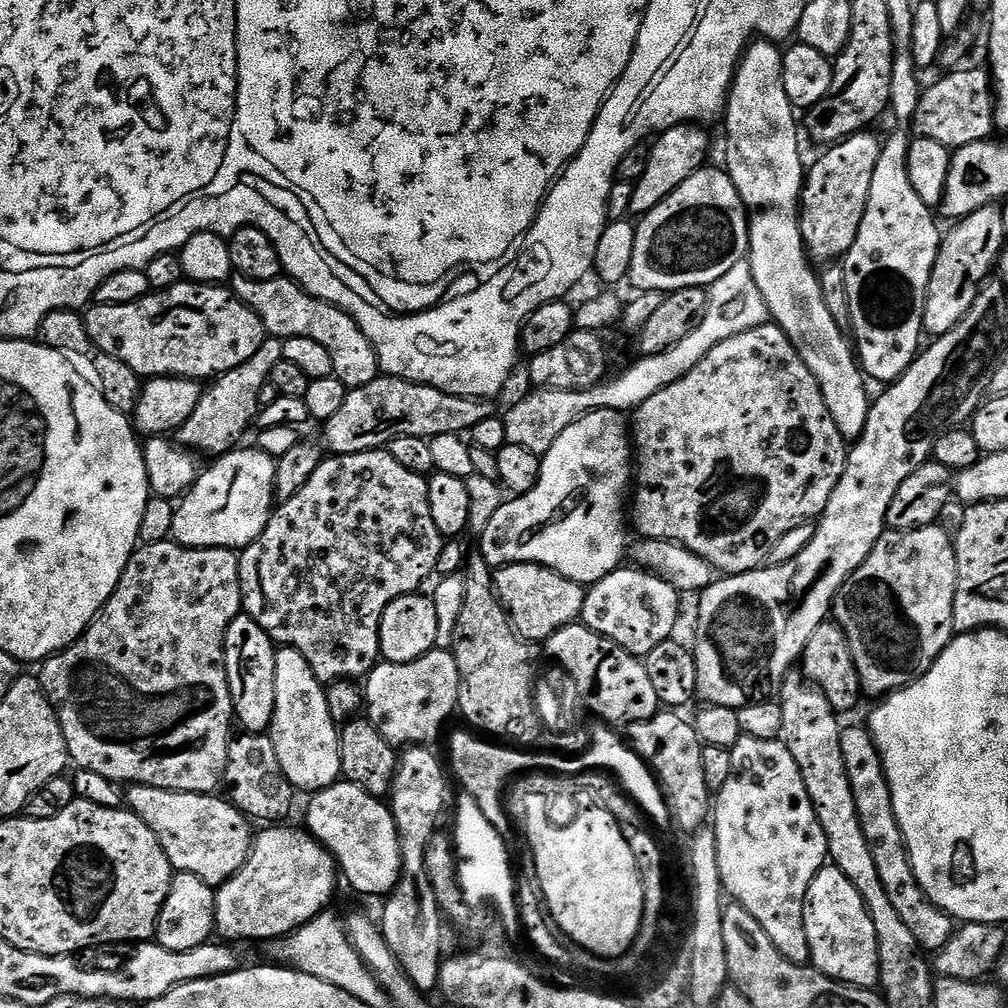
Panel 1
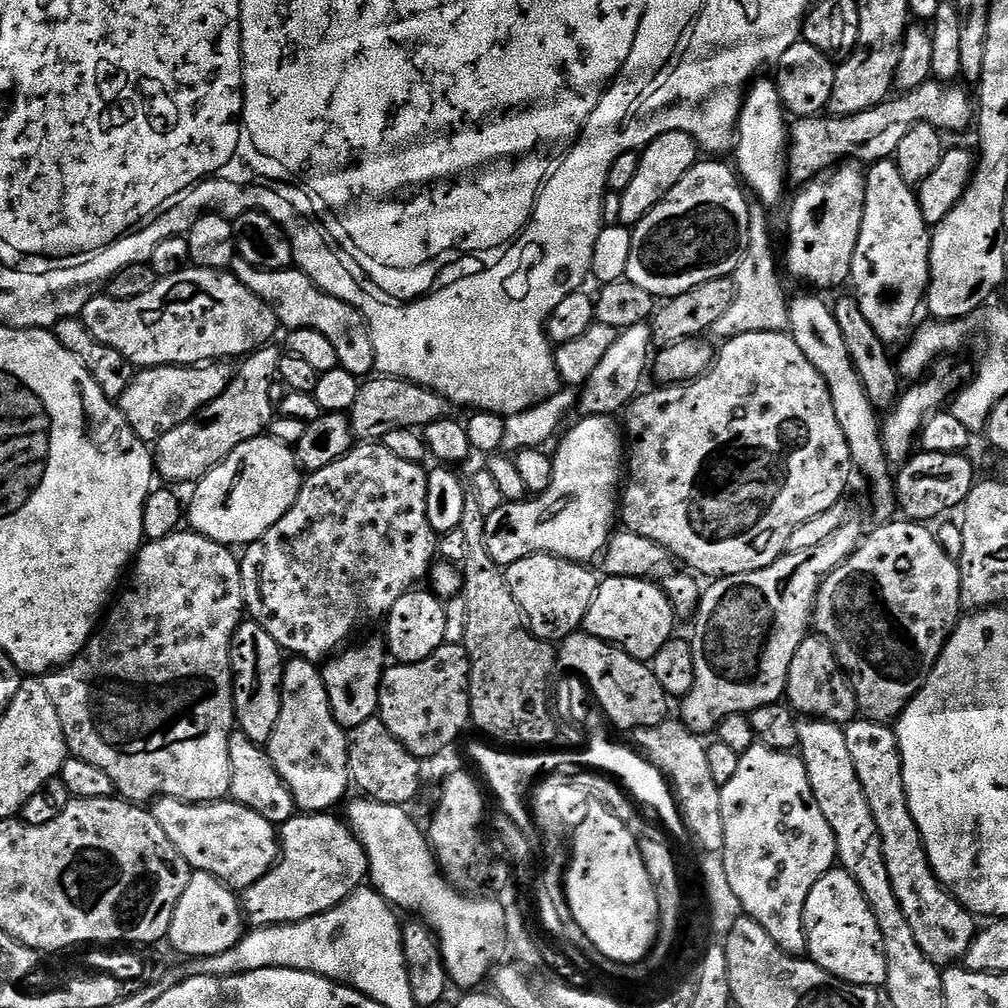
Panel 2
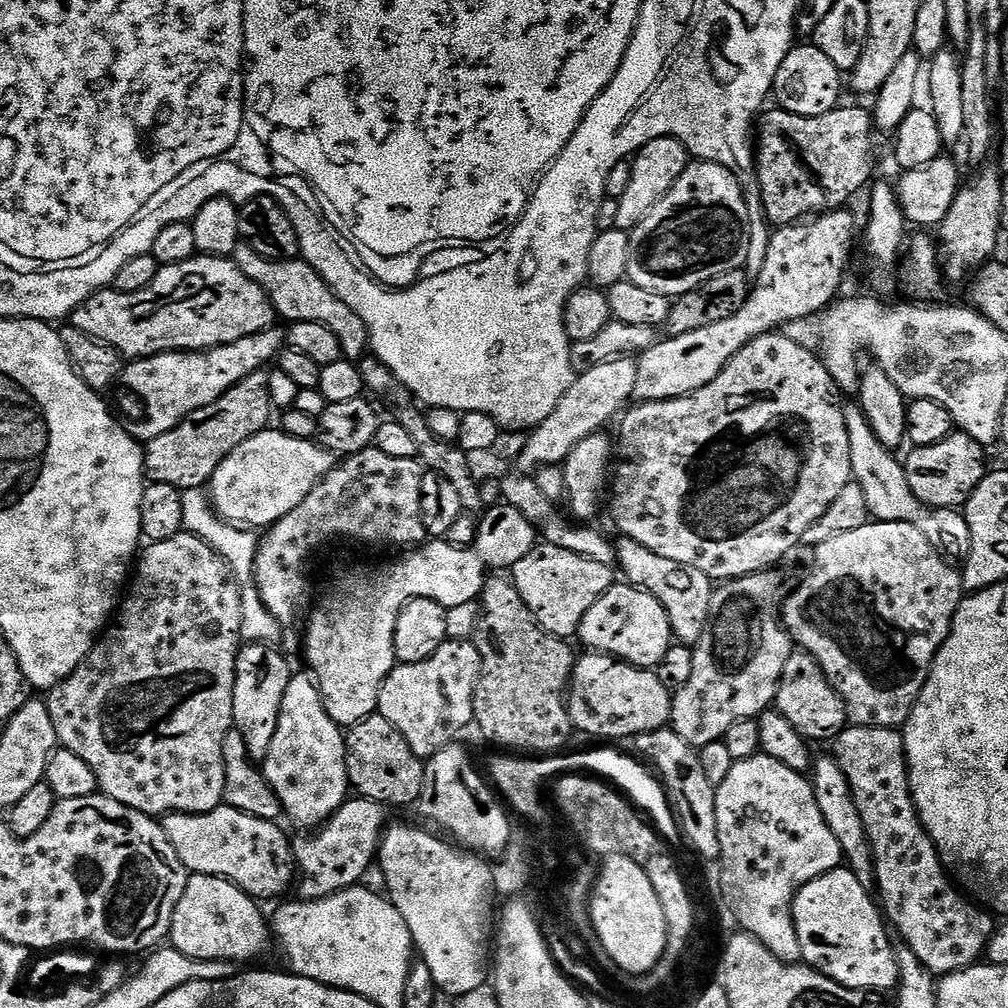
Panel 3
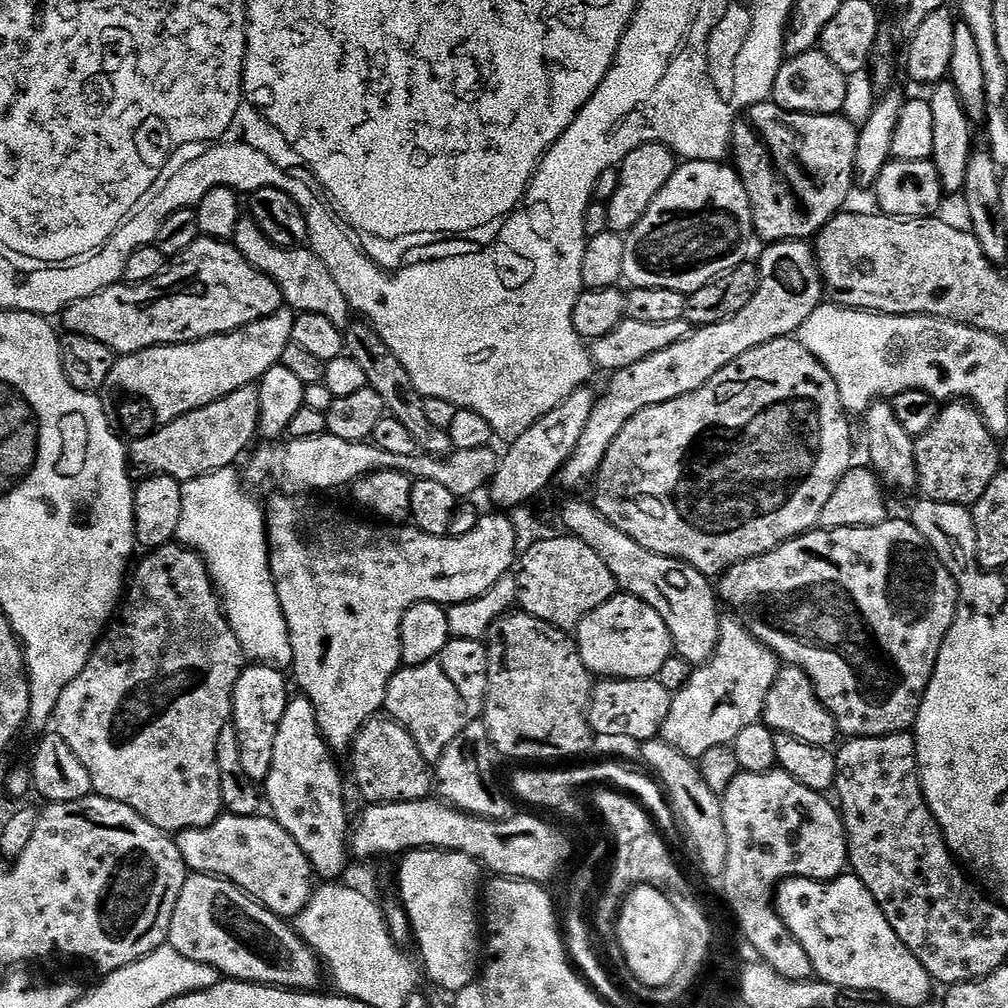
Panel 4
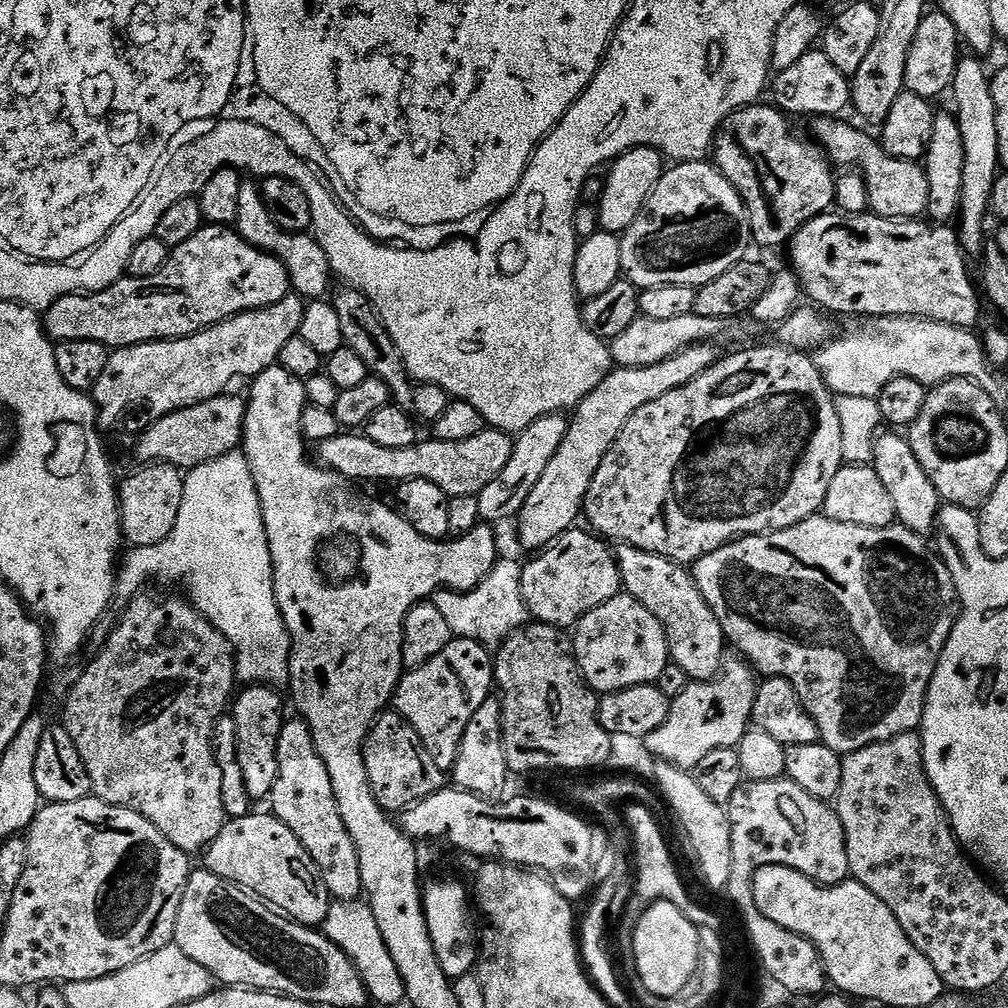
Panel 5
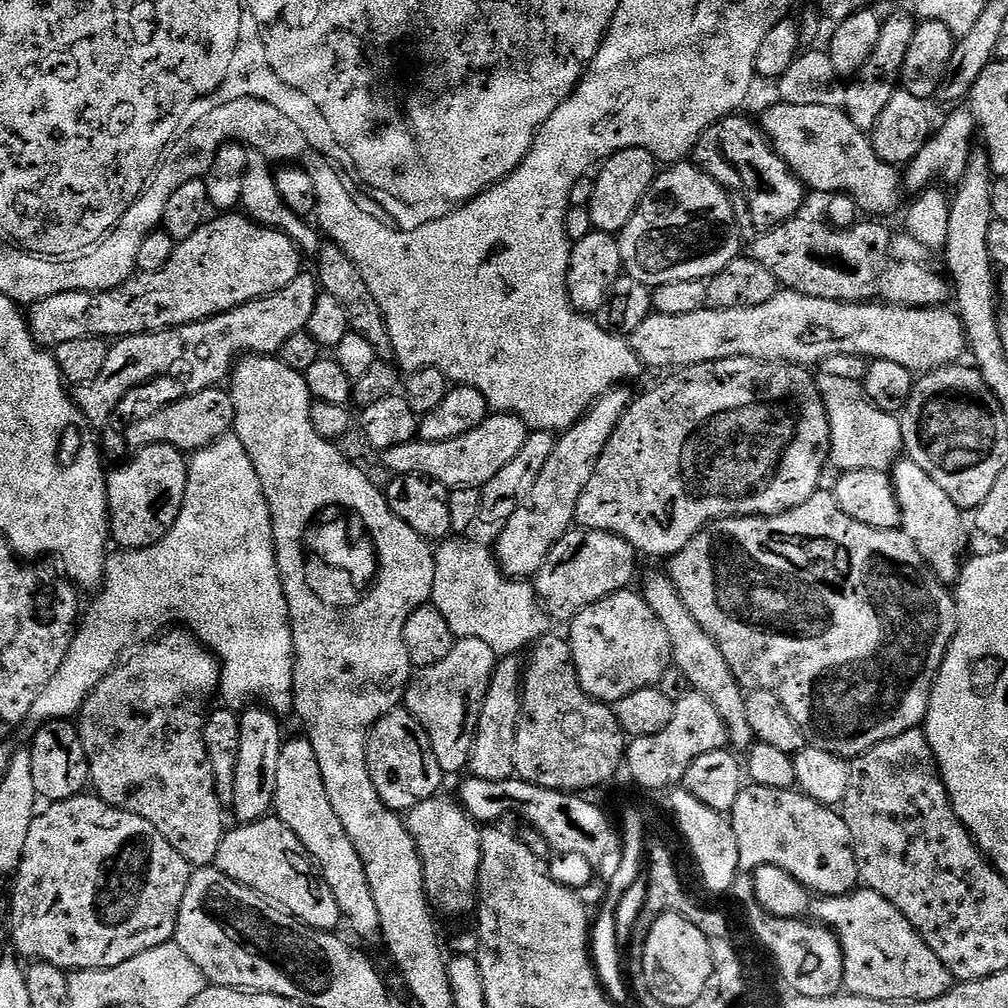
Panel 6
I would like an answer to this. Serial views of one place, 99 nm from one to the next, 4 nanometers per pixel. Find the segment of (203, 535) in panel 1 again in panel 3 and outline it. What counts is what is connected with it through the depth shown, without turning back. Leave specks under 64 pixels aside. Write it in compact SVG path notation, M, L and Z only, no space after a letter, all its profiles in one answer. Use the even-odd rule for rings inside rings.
M265 430L254 434L224 459L214 470L210 481L210 499L216 515L229 524L247 526L252 530L267 530L279 522L294 506L302 506L306 494L330 470L338 458L315 439L303 440L287 436L283 430Z

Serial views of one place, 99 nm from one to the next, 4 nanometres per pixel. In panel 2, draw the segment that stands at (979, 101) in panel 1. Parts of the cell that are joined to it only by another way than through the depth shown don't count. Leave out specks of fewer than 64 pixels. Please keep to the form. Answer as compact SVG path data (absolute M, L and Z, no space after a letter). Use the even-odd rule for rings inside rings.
M929 82L918 86L913 92L905 92L889 98L883 104L853 116L827 118L823 115L806 116L791 125L788 136L786 172L789 177L803 186L833 171L841 162L851 158L864 166L871 166L877 160L895 157L898 142L915 124L929 124L940 129L941 133L964 132L974 124L974 100L962 89L948 82Z

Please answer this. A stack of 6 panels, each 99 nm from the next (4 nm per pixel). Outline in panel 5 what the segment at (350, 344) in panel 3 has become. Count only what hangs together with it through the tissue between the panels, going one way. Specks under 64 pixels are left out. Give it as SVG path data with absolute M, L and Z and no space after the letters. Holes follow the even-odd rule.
M241 183L238 190L238 218L234 225L236 233L246 238L250 246L269 252L282 262L282 266L286 266L292 283L292 292L295 295L304 297L308 302L325 299L329 295L328 287L331 286L332 280L334 281L334 273L326 250L316 241L315 236L308 232L282 230L282 226L278 226L278 222L270 218L270 210L266 210L266 202L260 193L259 183L252 183Z

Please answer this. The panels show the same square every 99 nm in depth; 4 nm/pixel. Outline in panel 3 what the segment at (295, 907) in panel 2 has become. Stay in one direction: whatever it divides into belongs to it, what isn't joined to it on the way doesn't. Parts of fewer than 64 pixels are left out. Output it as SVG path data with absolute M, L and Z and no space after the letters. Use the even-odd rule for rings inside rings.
M349 798L344 805L336 811L330 819L324 821L319 828L311 834L300 834L292 840L292 854L296 857L298 869L298 888L300 884L299 899L317 900L335 892L341 892L343 888L355 888L360 880L368 872L368 867L373 867L378 856L380 841L386 831L389 809L383 804L363 798Z

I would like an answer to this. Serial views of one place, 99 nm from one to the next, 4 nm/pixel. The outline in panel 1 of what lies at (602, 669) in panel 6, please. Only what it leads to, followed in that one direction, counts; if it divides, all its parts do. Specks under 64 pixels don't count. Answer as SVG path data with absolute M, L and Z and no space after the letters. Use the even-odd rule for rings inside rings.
M621 566L606 578L587 589L584 597L582 623L610 642L622 646L631 656L643 658L661 642L673 639L676 623L680 620L681 593L670 582L645 572L639 566Z

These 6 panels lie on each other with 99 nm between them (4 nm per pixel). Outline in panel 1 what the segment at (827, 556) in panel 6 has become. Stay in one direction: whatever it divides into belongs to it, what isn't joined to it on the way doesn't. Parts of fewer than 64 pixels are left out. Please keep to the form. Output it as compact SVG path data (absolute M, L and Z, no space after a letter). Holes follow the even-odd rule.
M935 523L925 528L915 528L909 532L885 531L882 539L874 546L870 558L866 558L866 562L862 562L862 566L858 566L858 570L854 570L854 574L838 590L835 600L832 602L831 615L834 617L835 623L839 624L846 634L848 645L850 646L850 654L854 658L854 666L860 675L861 689L867 695L869 692L870 695L876 696L875 698L883 698L900 688L904 688L907 684L912 684L915 680L919 680L921 676L926 675L932 669L934 662L942 654L942 650L946 650L948 643L954 639L954 633L956 632L956 627L954 626L954 594L956 593L956 583L958 582L956 546L950 532L940 527L939 523Z

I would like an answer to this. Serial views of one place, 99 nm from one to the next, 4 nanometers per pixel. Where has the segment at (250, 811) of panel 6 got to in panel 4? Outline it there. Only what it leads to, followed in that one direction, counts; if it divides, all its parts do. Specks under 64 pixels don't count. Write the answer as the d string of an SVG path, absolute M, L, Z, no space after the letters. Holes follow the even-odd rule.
M249 663L241 672L232 695L232 718L230 723L236 728L238 746L242 754L242 770L257 782L267 780L270 762L274 762L274 738L278 738L278 722L286 714L290 699L285 673L271 664Z

